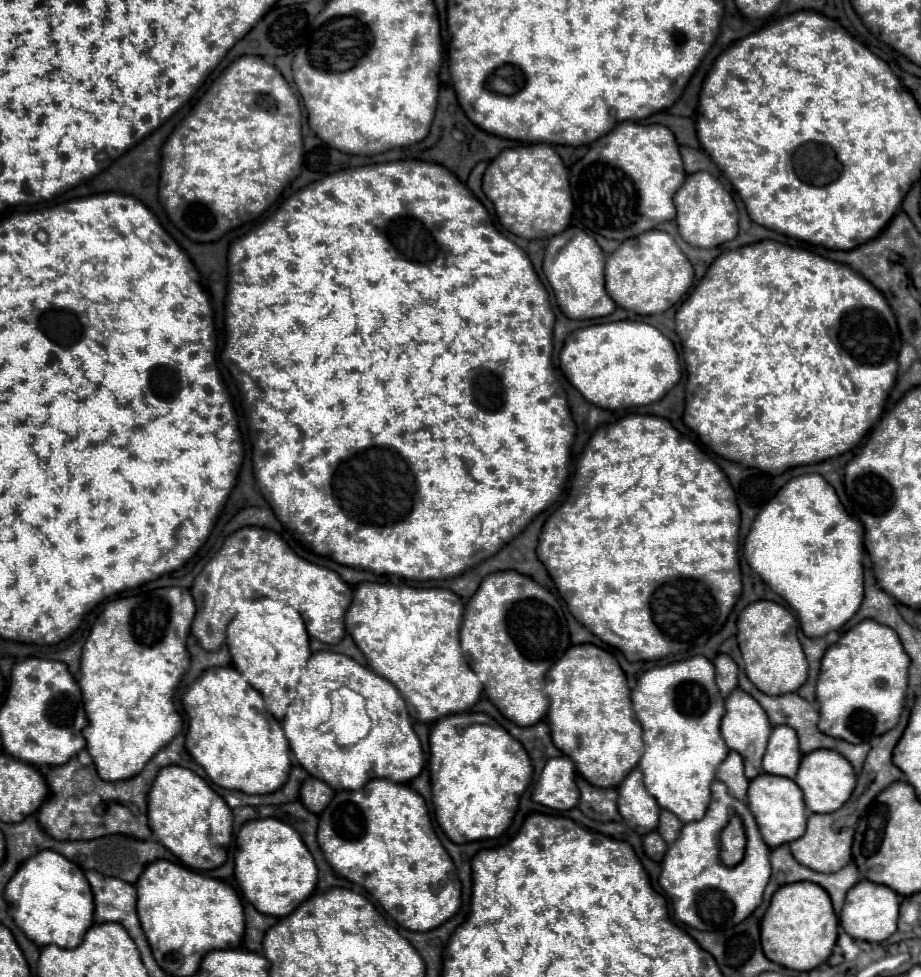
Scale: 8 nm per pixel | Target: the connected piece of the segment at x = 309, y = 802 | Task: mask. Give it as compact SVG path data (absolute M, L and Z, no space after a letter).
M307 778L305 784L301 786L301 802L307 806L309 812L321 814L329 800L333 798L333 788L329 788L325 782L317 778Z

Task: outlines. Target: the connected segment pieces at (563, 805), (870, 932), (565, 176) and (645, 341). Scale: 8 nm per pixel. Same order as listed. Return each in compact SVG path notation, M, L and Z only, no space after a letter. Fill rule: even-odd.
M567 756L551 758L539 782L533 788L533 802L553 810L571 810L579 804L579 788L575 784L575 764Z
M869 880L857 882L849 892L839 915L840 925L849 936L867 942L883 942L897 930L901 896L883 884L873 884Z
M525 144L503 150L485 170L483 192L493 202L499 224L521 238L551 238L569 226L573 200L569 172L549 144Z
M637 320L614 321L575 330L567 336L559 358L567 380L589 402L607 410L657 402L682 376L673 342L655 326Z

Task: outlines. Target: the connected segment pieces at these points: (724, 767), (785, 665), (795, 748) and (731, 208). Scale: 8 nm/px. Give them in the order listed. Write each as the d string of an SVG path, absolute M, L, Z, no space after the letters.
M729 752L729 756L717 768L717 780L727 784L729 794L741 802L747 802L749 780L743 774L743 760L737 752Z
M757 600L741 612L737 628L737 642L745 662L745 672L761 692L769 696L781 696L785 692L795 692L805 684L809 664L797 638L797 622L789 608L777 602Z
M773 728L767 744L767 752L763 756L763 770L767 774L777 774L785 778L795 778L801 750L797 744L797 734L793 728Z
M709 172L689 174L685 184L677 190L677 196L673 200L675 200L675 208L677 208L675 222L679 228L679 234L691 246L715 248L715 246L729 242L737 236L737 230L739 230L737 206L731 198L731 194Z

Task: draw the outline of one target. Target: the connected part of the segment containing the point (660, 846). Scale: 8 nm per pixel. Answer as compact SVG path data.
M653 830L653 832L649 832L649 834L643 838L643 848L645 848L645 852L647 852L647 856L649 856L651 860L661 862L663 856L665 856L667 844L665 844L665 840L661 838L661 834Z

